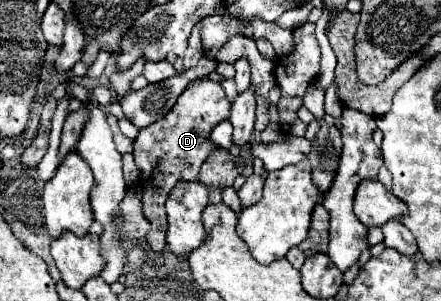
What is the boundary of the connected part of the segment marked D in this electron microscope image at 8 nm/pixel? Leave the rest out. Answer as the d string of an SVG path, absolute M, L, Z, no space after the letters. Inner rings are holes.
M206 78L196 80L192 86L188 86L174 108L158 122L152 124L152 128L142 128L134 140L134 160L138 168L142 170L140 178L140 190L142 190L142 204L144 214L150 220L152 228L146 234L146 242L152 250L162 252L166 246L166 212L164 202L170 190L178 180L198 180L198 172L202 162L208 158L214 144L208 140L210 130L226 120L230 116L230 102L226 100L224 88L220 82Z

